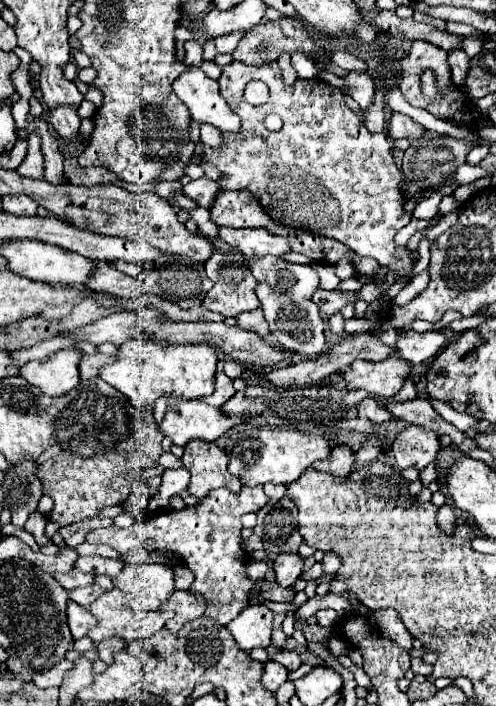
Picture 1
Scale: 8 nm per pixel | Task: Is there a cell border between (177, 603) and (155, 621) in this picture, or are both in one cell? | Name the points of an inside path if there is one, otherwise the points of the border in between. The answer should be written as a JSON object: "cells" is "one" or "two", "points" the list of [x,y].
{"cells":"two","points":[[161,611],[164,611],[168,614],[165,627]]}

